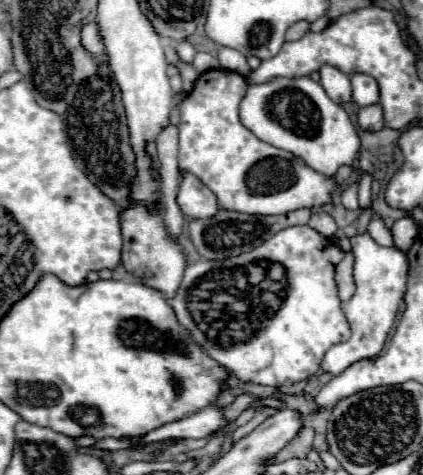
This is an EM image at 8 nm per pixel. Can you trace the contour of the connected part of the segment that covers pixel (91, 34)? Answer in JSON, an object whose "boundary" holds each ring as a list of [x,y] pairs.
{"boundary":[[[86,24],[82,28],[82,44],[92,54],[102,54],[104,52],[104,42],[102,42],[102,36],[100,36],[96,24]]]}

